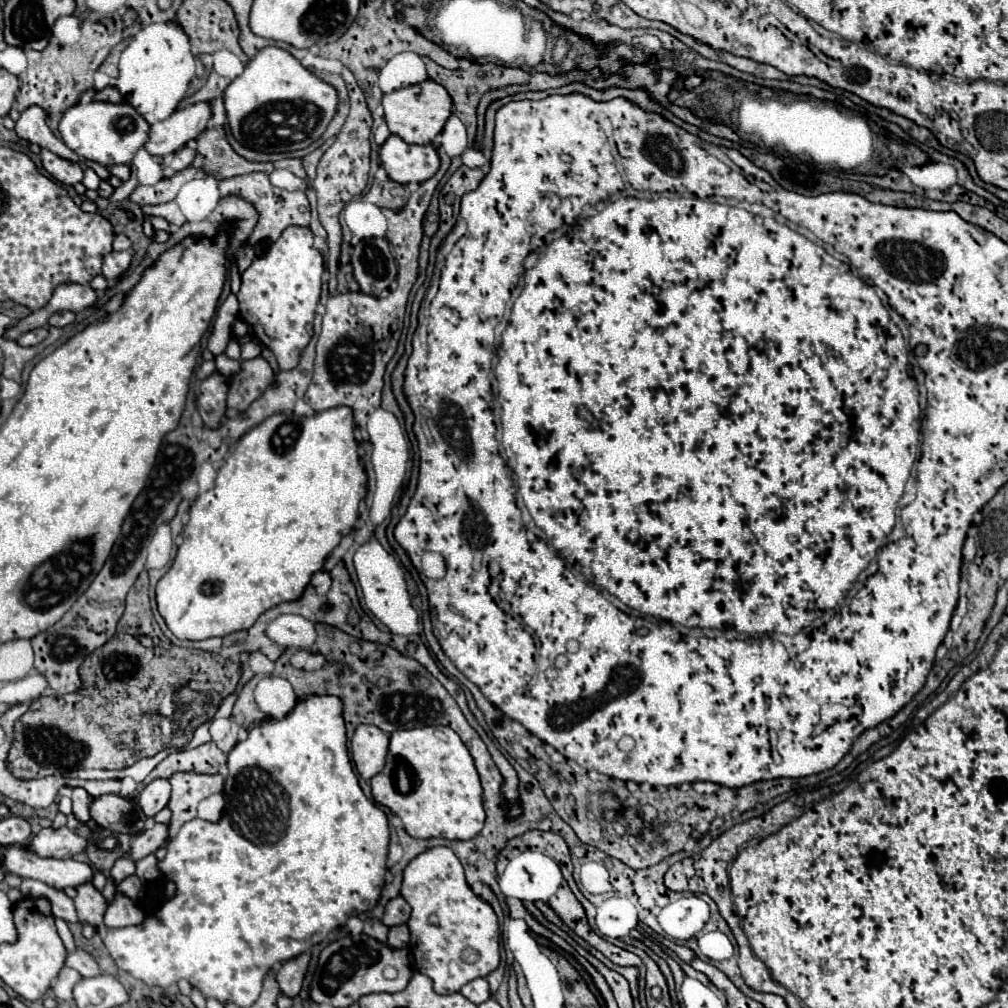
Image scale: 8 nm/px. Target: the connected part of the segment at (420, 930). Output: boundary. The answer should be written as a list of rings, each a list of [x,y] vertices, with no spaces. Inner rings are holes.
[[[432,847],[418,857],[414,857],[408,867],[404,869],[404,883],[402,883],[402,897],[412,907],[412,915],[408,921],[410,929],[410,953],[414,957],[416,971],[428,975],[434,981],[434,991],[440,995],[450,995],[460,991],[462,985],[476,977],[486,977],[492,973],[500,963],[500,927],[496,913],[492,907],[476,897],[464,879],[464,869],[458,857],[448,847]],[[464,949],[470,951],[470,959],[462,959]]]

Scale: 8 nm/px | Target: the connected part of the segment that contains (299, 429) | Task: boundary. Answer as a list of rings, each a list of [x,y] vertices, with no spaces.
[[[332,407],[312,417],[276,413],[250,429],[218,469],[216,485],[202,493],[182,531],[184,543],[170,571],[156,585],[158,611],[178,639],[224,637],[250,629],[256,619],[286,601],[298,601],[314,573],[322,571],[328,555],[358,521],[358,505],[366,497],[368,475],[354,439],[350,407]]]

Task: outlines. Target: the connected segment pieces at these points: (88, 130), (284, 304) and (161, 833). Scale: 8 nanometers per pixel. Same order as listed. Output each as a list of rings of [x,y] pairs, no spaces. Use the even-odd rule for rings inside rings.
[[[78,103],[70,107],[60,121],[62,141],[80,157],[96,161],[100,165],[126,165],[132,161],[134,153],[148,141],[150,125],[138,115],[138,111],[128,103]]]
[[[288,227],[276,243],[268,247],[264,257],[252,261],[242,275],[238,293],[238,319],[248,323],[256,337],[274,353],[282,371],[294,369],[300,353],[312,339],[314,309],[322,291],[324,261],[312,243],[312,231],[306,227]]]
[[[154,823],[148,829],[144,829],[142,833],[138,833],[130,845],[130,859],[132,861],[140,861],[142,857],[156,853],[160,847],[166,845],[168,839],[168,827]]]

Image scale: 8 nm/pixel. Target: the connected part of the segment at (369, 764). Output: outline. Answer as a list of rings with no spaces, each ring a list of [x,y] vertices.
[[[358,725],[352,737],[352,759],[362,779],[370,781],[384,767],[388,753],[388,735],[376,725]]]

